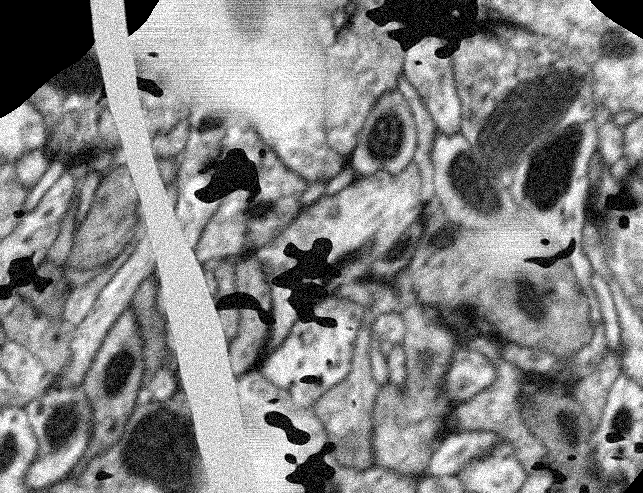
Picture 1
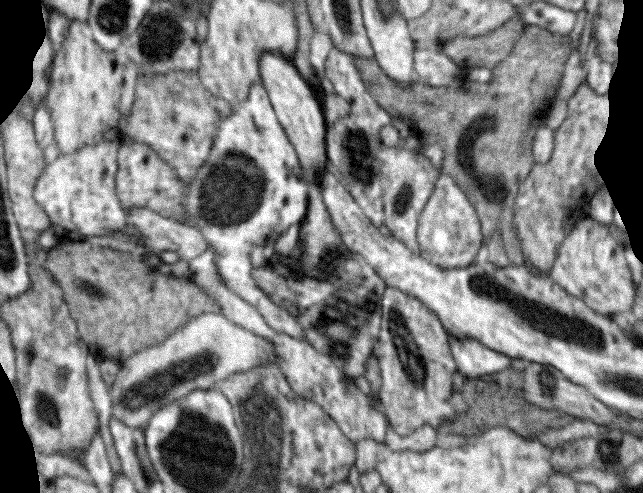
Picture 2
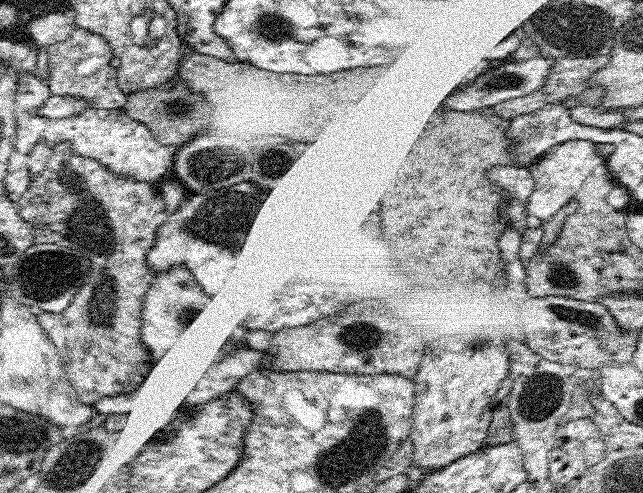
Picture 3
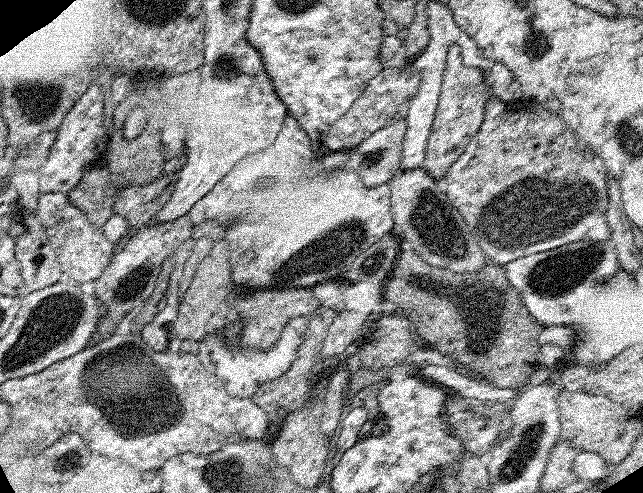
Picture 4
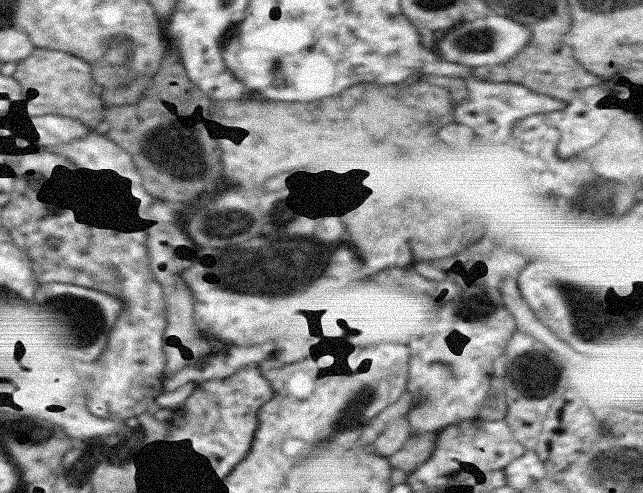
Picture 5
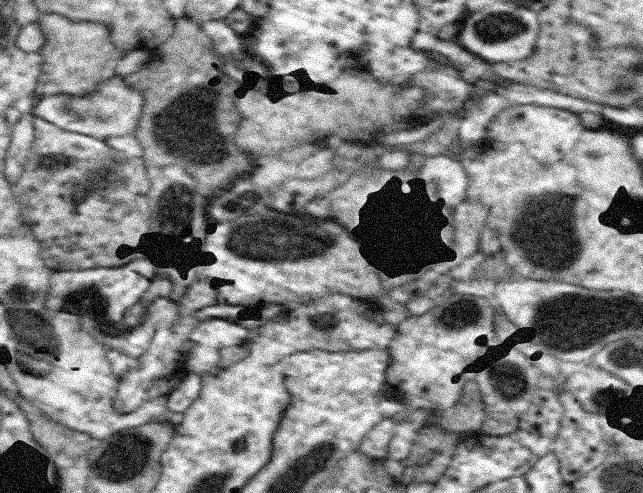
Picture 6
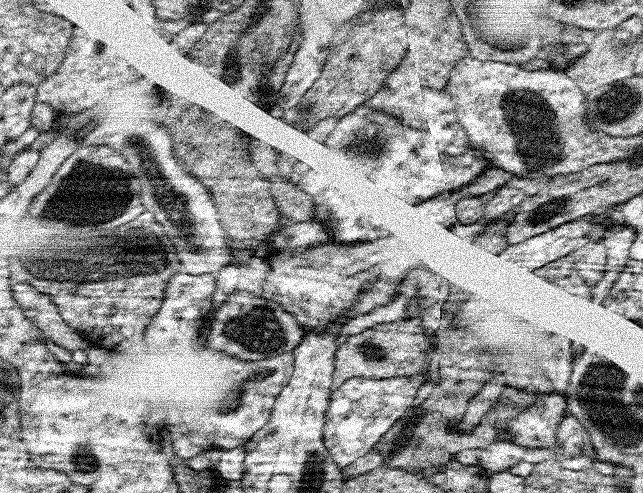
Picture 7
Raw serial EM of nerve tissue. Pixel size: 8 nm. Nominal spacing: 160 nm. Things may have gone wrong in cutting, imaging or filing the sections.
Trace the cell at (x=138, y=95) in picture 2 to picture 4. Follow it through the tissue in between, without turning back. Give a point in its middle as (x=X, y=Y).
(x=289, y=393)

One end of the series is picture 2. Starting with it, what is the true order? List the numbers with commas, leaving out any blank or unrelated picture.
2, 7, 1, 4, 6, 5, 3

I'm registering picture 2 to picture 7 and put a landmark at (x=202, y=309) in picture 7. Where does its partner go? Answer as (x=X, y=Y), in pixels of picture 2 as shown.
(x=333, y=375)

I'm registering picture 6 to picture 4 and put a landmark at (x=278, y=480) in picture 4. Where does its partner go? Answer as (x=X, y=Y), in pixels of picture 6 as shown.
(x=471, y=72)

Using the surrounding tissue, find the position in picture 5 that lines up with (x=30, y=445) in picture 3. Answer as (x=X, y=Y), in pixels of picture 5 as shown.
(x=46, y=444)

